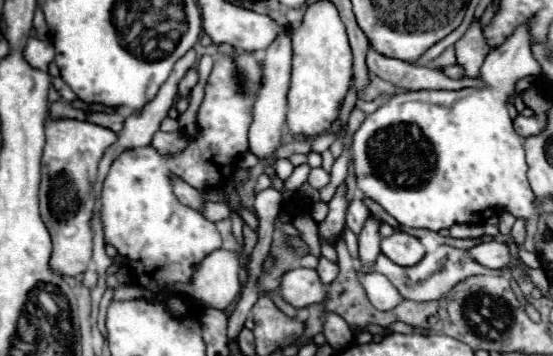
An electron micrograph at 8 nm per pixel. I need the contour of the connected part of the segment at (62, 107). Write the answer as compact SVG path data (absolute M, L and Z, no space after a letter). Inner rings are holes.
M63 100L53 102L53 104L49 106L49 114L51 114L53 118L79 118L79 120L85 120L85 112L73 108L71 104L67 104L67 102L63 102Z

